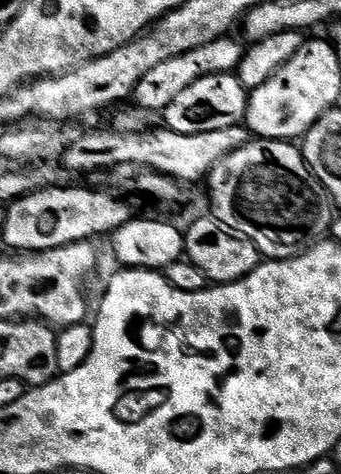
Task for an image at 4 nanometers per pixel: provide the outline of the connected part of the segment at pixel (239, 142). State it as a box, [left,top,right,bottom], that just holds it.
[64,125,252,184]

